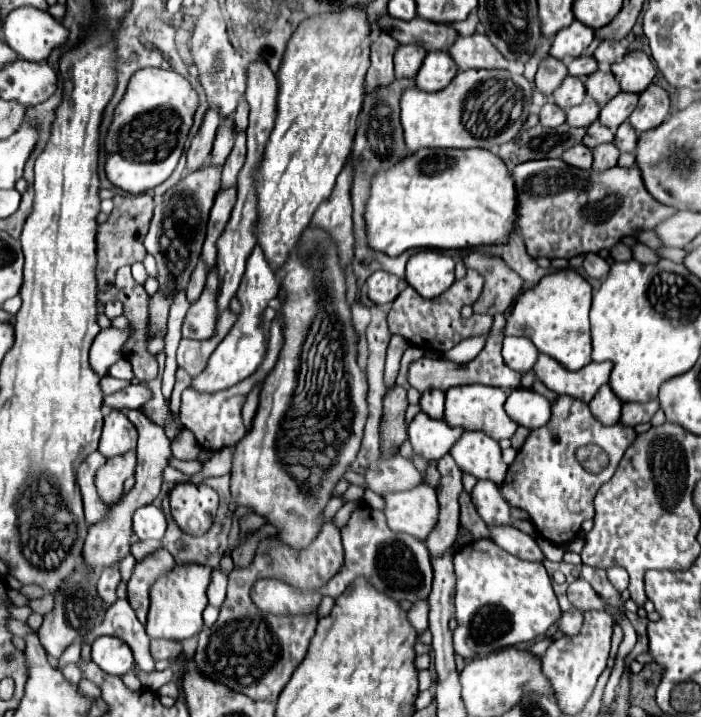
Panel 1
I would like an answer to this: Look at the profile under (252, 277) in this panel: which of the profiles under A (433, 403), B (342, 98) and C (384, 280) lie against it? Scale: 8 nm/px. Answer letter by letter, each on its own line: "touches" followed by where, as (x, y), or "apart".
A: apart
B: touches (265, 258)
C: apart

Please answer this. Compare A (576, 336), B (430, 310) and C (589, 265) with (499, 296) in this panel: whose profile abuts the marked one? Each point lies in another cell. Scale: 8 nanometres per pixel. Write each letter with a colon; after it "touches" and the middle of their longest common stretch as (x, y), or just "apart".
A: touches (514, 302)
B: touches (484, 282)
C: apart

